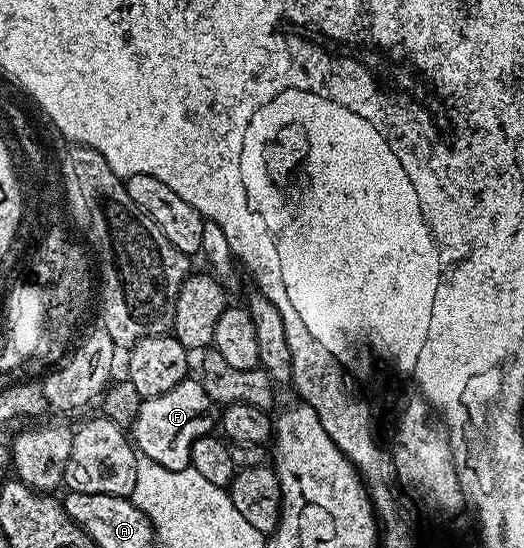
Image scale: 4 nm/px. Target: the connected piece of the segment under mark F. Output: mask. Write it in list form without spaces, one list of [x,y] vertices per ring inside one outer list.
[[[188,376],[182,382],[175,384],[169,392],[142,401],[141,407],[137,409],[137,415],[133,417],[131,441],[140,457],[149,457],[155,464],[162,465],[163,468],[187,469],[190,467],[191,444],[195,444],[195,440],[199,440],[204,434],[210,433],[214,426],[215,403],[207,396],[207,392],[196,377]]]

